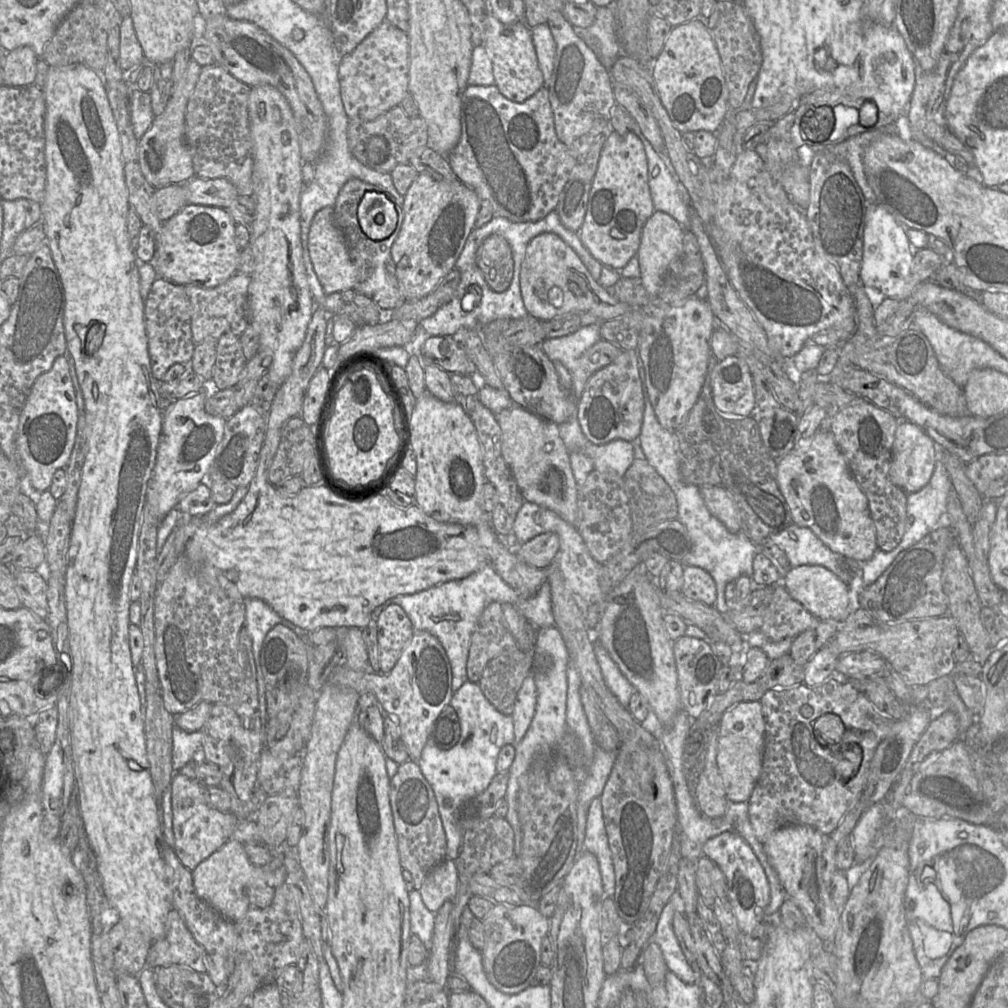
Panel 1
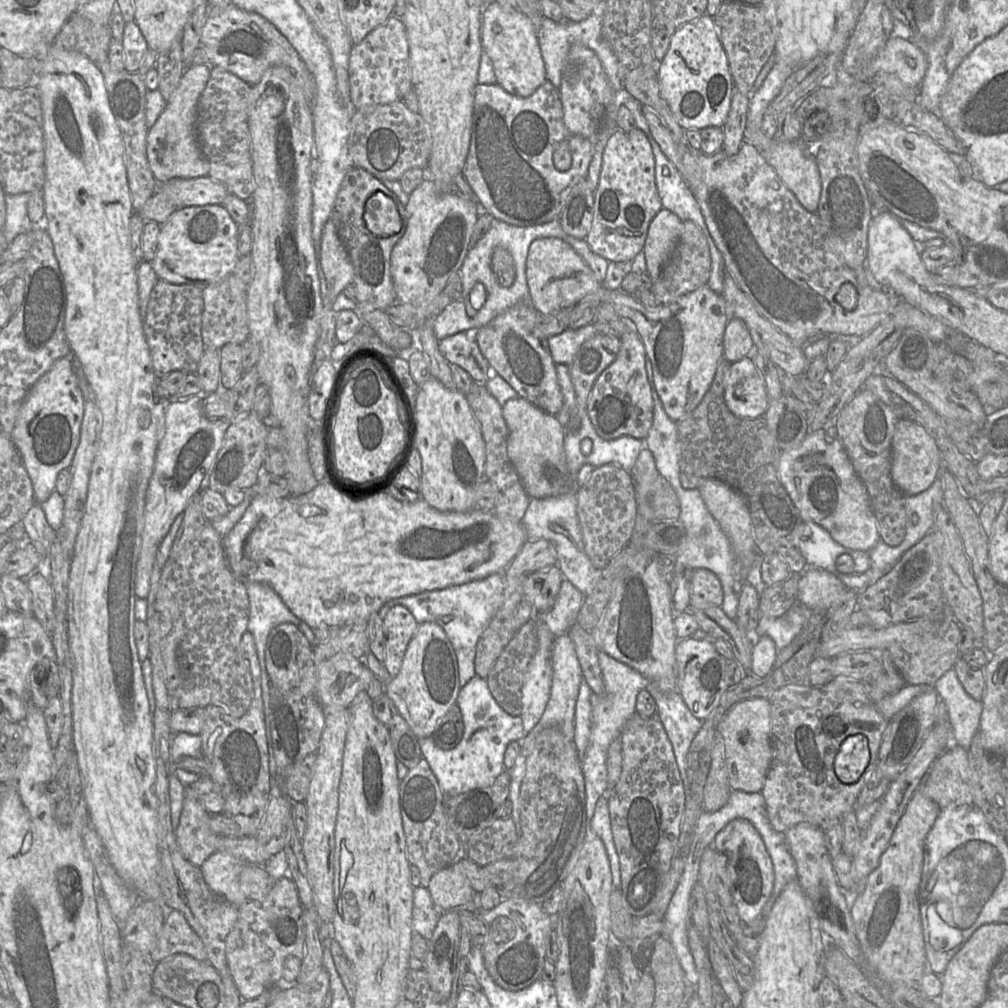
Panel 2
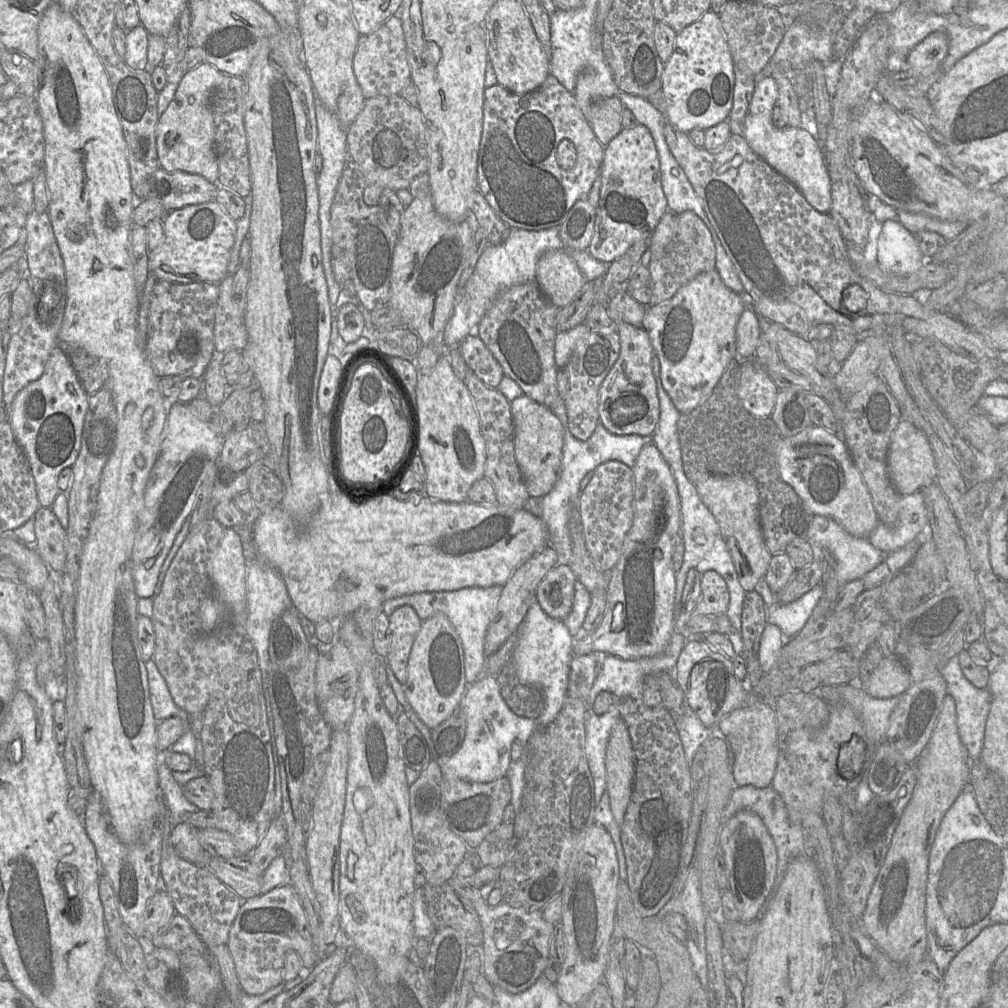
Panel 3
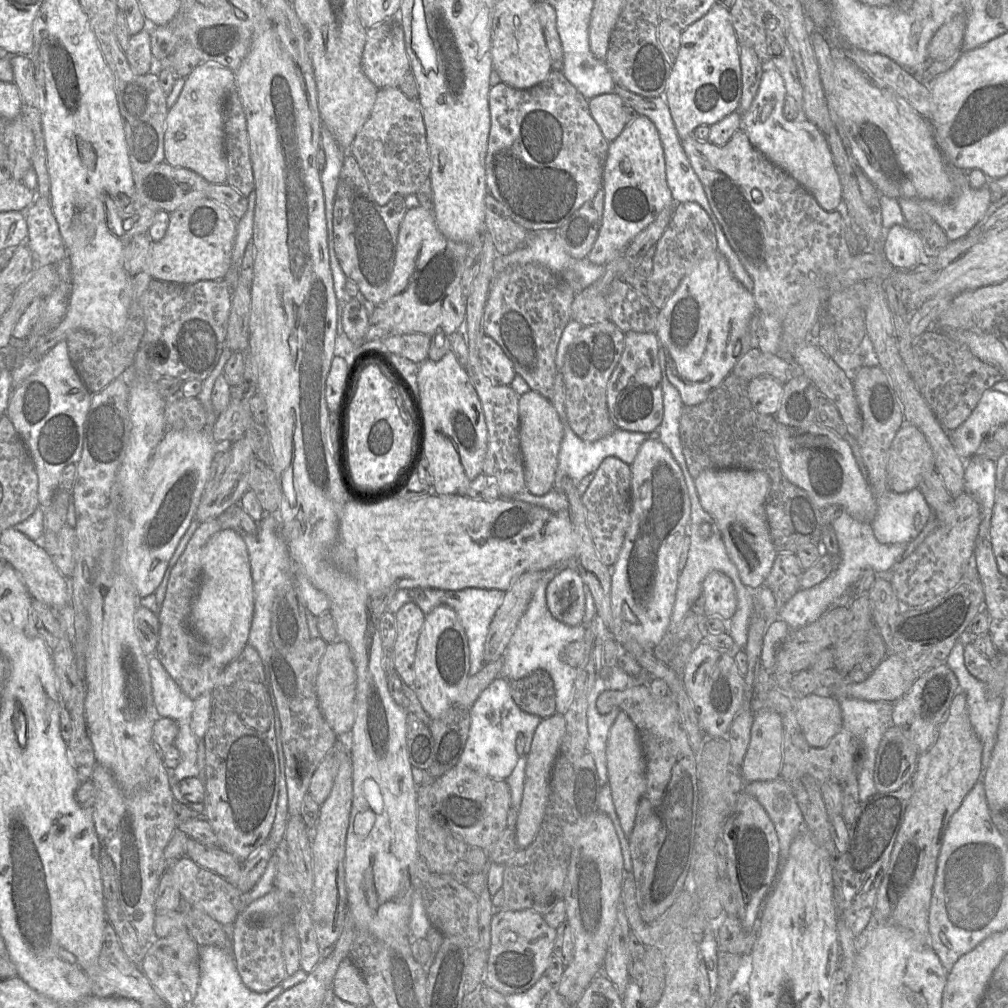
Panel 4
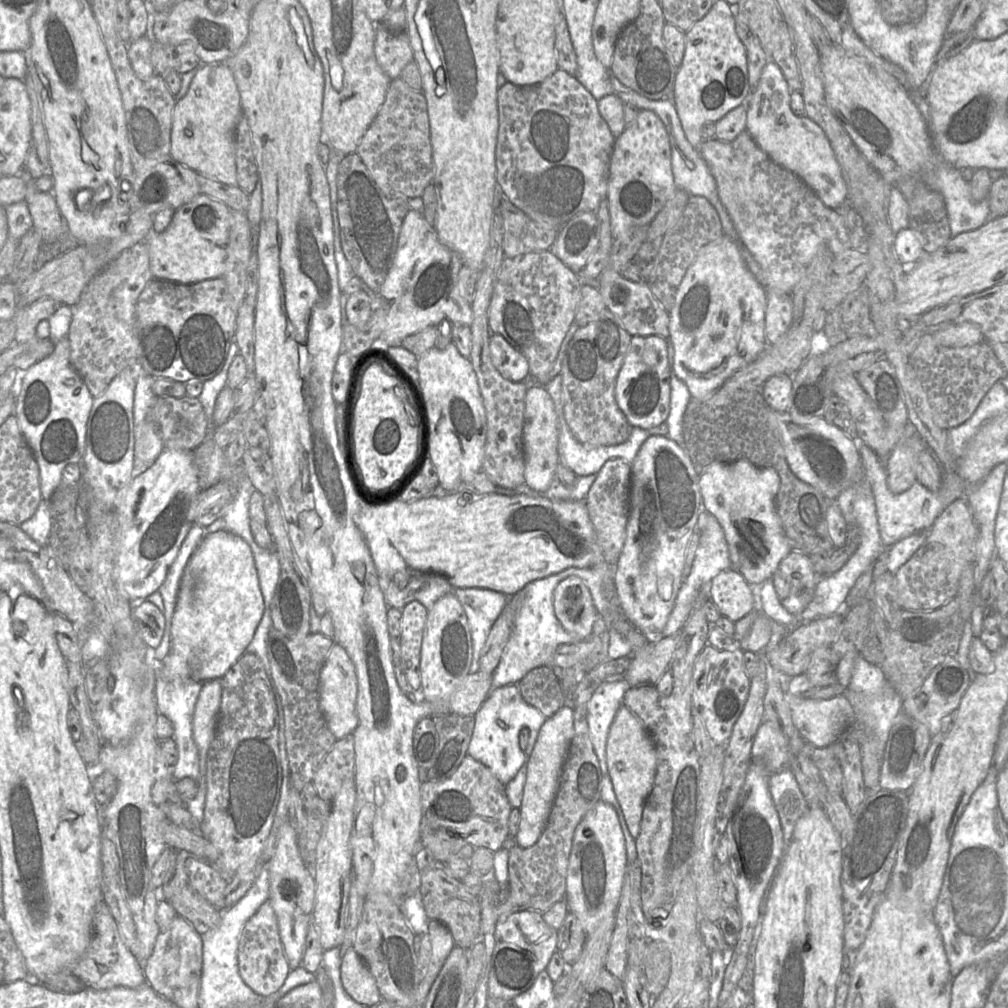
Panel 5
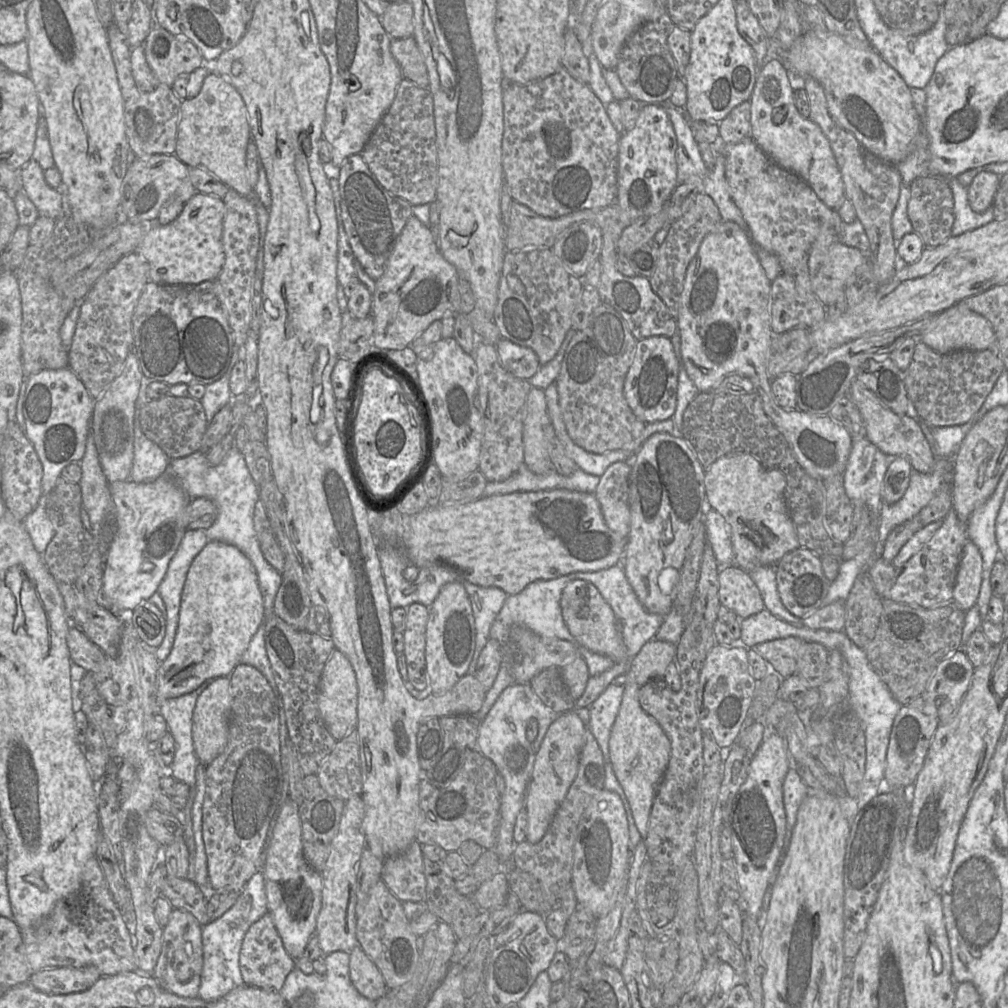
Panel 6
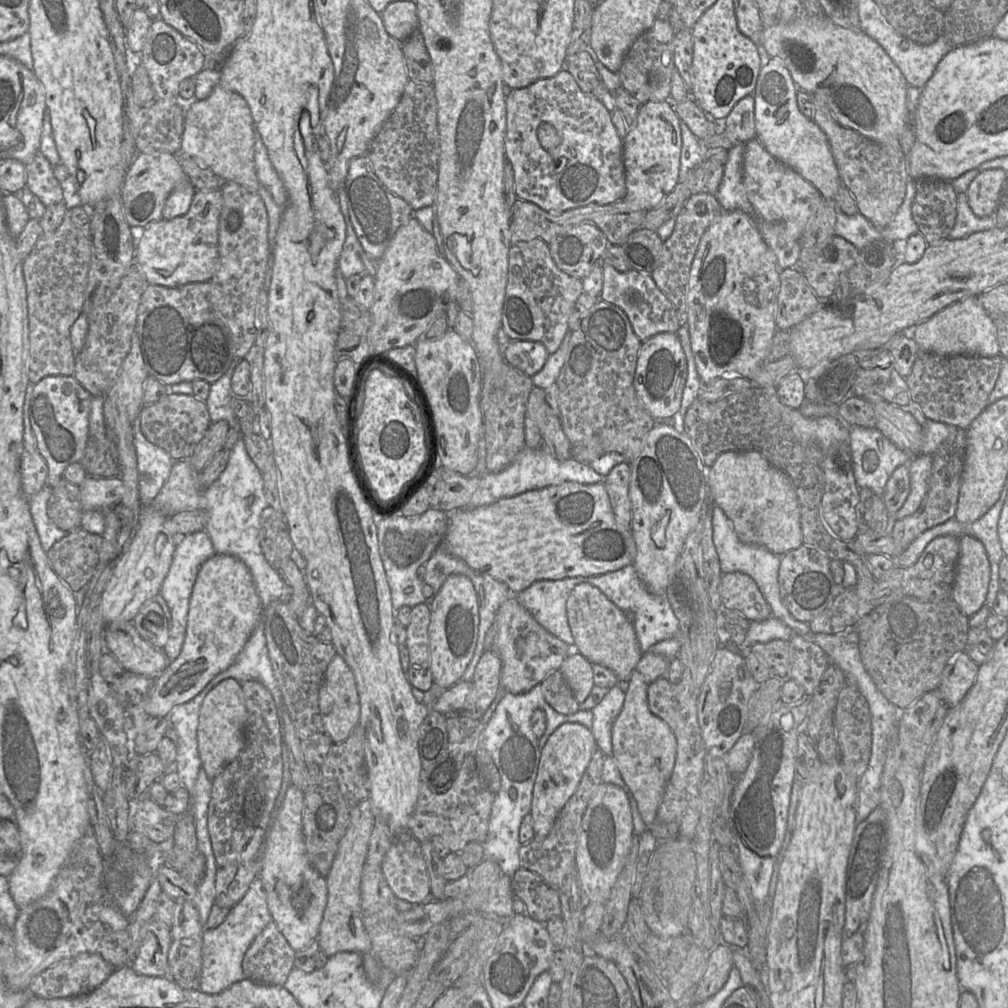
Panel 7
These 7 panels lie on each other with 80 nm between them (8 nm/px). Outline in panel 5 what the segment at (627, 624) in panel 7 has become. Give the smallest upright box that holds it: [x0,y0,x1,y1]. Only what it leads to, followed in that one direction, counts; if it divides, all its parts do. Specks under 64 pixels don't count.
[553,576,599,639]

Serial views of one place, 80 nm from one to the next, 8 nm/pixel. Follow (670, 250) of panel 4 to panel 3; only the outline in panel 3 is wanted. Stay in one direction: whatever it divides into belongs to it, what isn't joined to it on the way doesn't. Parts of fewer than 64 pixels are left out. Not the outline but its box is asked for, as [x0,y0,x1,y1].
[648,211,715,306]

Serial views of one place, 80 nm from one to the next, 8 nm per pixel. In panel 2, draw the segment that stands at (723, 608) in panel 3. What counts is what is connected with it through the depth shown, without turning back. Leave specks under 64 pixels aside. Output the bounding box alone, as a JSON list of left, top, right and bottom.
[690,569,723,608]

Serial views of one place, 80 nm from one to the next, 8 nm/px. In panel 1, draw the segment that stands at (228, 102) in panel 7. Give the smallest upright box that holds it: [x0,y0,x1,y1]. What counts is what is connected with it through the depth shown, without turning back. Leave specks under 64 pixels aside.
[138,60,202,189]

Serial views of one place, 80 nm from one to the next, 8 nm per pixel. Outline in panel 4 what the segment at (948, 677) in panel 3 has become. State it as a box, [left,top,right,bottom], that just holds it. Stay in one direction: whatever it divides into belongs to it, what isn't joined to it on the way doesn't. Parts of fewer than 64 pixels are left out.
[945,641,1002,775]

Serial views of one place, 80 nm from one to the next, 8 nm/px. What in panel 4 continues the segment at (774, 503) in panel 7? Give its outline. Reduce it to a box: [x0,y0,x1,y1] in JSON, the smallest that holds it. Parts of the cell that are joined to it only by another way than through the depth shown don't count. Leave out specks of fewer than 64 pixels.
[694,469,778,591]

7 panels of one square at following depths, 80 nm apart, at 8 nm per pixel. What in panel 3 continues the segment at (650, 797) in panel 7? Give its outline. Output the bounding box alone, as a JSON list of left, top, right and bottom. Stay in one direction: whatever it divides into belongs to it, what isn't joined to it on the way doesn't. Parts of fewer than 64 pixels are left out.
[606,719,635,826]

